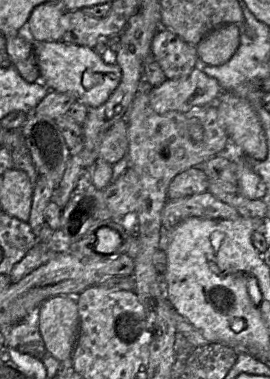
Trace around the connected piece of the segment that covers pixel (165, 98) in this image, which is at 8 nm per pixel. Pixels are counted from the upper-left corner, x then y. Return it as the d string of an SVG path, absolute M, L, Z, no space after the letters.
M194 68L186 77L167 79L161 85L150 88L149 103L157 114L169 111L187 112L193 107L214 105L222 91L216 79L206 75L200 68Z

